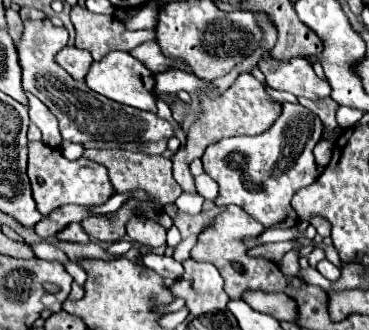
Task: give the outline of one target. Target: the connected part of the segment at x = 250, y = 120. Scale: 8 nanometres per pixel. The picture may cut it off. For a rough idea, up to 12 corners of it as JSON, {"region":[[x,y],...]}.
{"region":[[252,74],[224,94],[200,94],[200,116],[172,156],[196,192],[192,160],[220,138],[260,134],[280,116]]}

